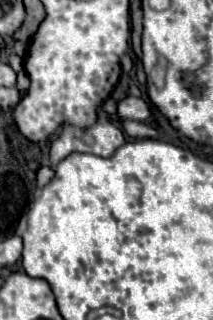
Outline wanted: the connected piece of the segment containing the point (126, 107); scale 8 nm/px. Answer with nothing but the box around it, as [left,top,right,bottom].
[119,97,153,121]

